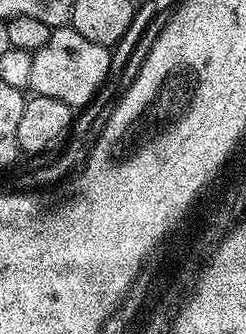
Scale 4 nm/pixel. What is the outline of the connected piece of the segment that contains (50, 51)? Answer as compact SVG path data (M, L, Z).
M71 25L50 30L47 45L33 52L29 82L32 94L55 97L55 101L63 101L74 109L87 106L109 75L109 55L110 48L87 41Z

